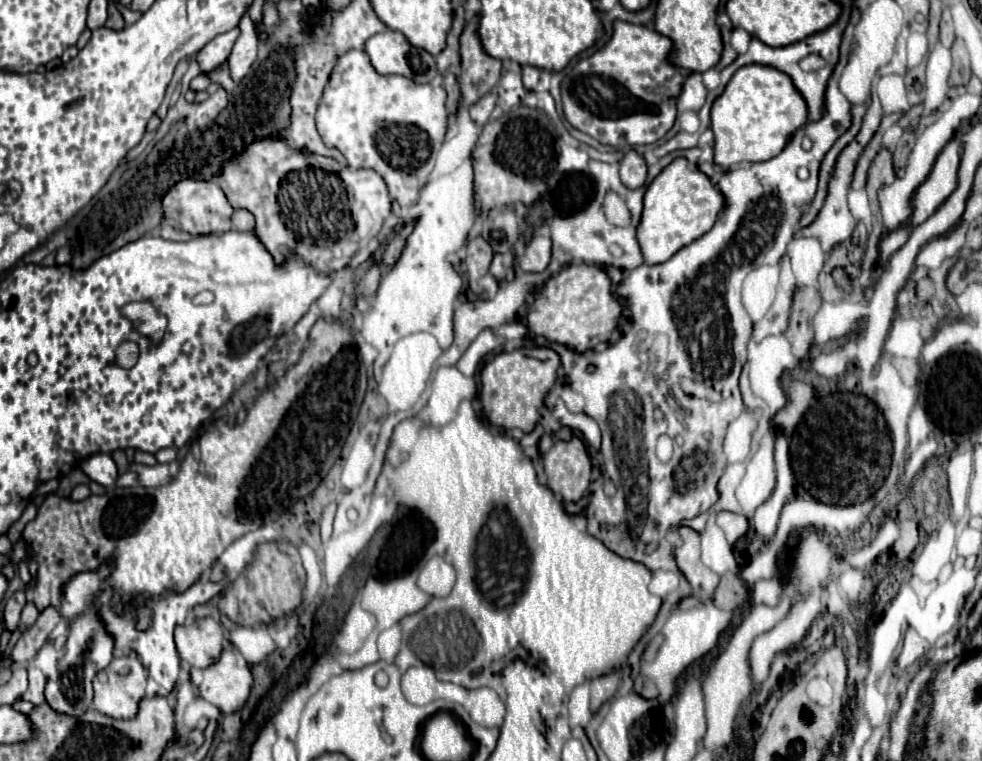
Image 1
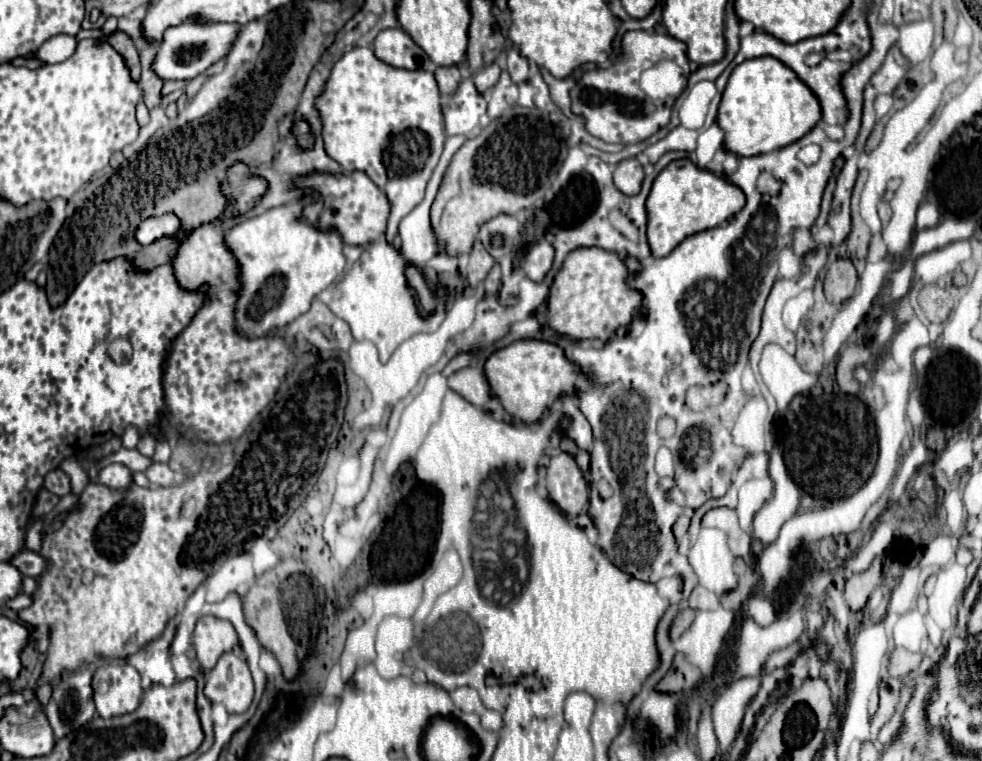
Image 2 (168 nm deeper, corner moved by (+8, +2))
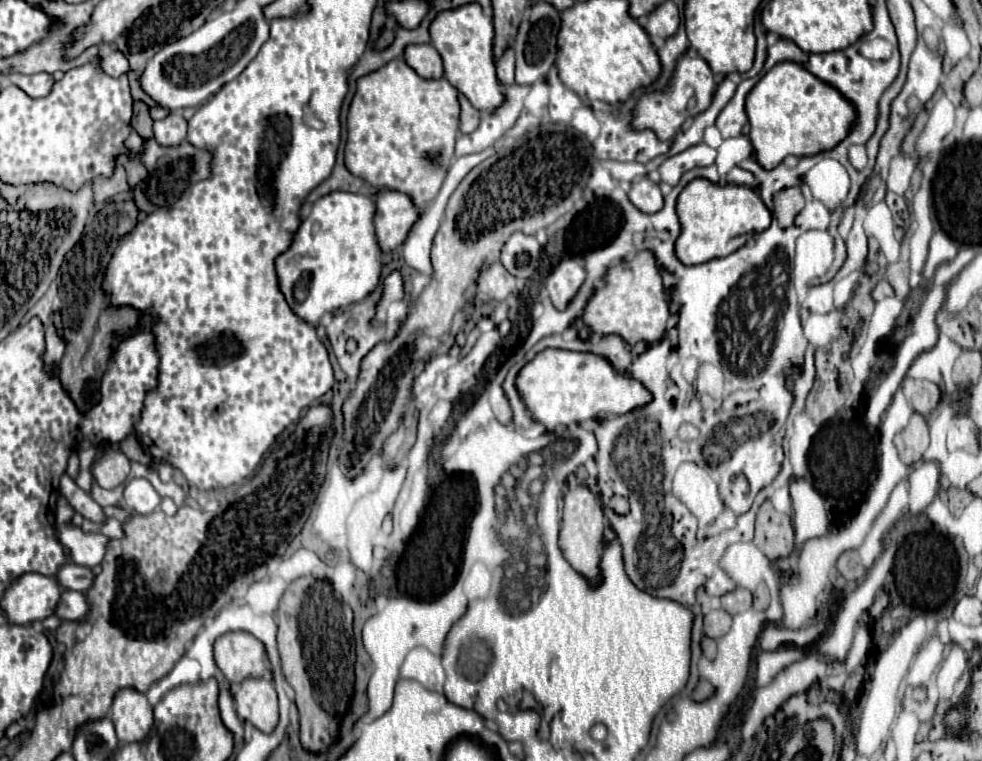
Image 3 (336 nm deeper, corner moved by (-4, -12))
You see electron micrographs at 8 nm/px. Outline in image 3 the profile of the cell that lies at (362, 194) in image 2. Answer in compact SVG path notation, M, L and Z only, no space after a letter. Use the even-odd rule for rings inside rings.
M386 190L376 194L376 236L382 250L394 250L398 248L414 222L418 220L420 210L412 202L408 194Z

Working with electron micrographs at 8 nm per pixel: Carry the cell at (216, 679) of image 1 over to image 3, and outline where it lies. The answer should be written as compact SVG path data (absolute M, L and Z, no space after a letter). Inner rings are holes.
M248 678L234 694L236 712L258 730L270 734L278 726L278 696L274 684L266 678Z

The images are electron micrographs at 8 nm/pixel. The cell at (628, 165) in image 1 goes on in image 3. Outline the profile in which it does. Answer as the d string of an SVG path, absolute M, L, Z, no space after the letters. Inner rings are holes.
M640 178L638 182L632 182L632 188L628 192L628 198L630 202L646 212L646 214L654 214L658 212L662 206L664 206L664 200L662 200L662 192L658 188L656 182L652 182L650 178Z

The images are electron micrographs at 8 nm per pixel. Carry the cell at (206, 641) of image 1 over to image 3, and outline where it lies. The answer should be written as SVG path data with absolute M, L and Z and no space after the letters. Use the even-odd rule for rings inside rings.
M228 632L220 636L214 644L214 656L216 656L216 664L232 684L240 684L246 678L262 678L268 672L266 648L258 638L254 638L248 632Z

